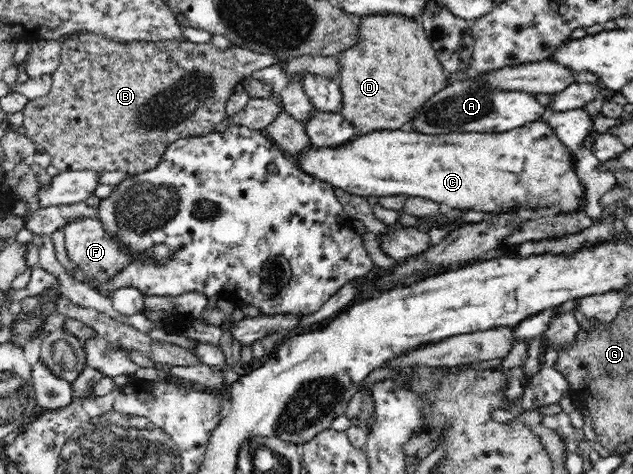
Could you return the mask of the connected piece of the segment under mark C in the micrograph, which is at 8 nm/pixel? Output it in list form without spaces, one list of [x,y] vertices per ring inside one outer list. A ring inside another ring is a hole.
[[[544,120],[502,133],[426,135],[400,129],[395,132],[372,132],[366,136],[358,135],[340,147],[310,147],[306,153],[294,155],[293,159],[300,169],[320,180],[365,198],[370,195],[405,195],[408,198],[423,197],[437,204],[446,203],[448,207],[462,211],[531,212],[534,216],[550,212],[570,215],[583,211],[580,199],[583,200],[584,188],[578,174],[574,173],[572,153]]]

